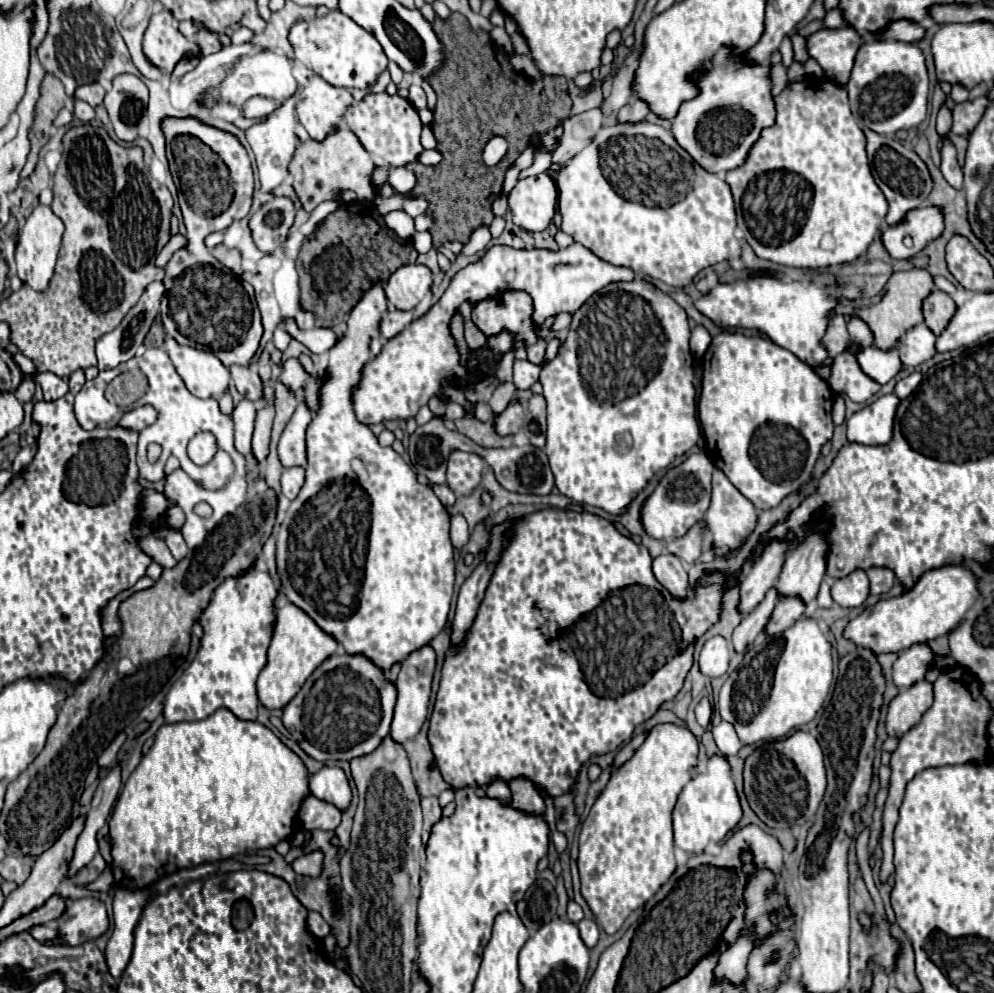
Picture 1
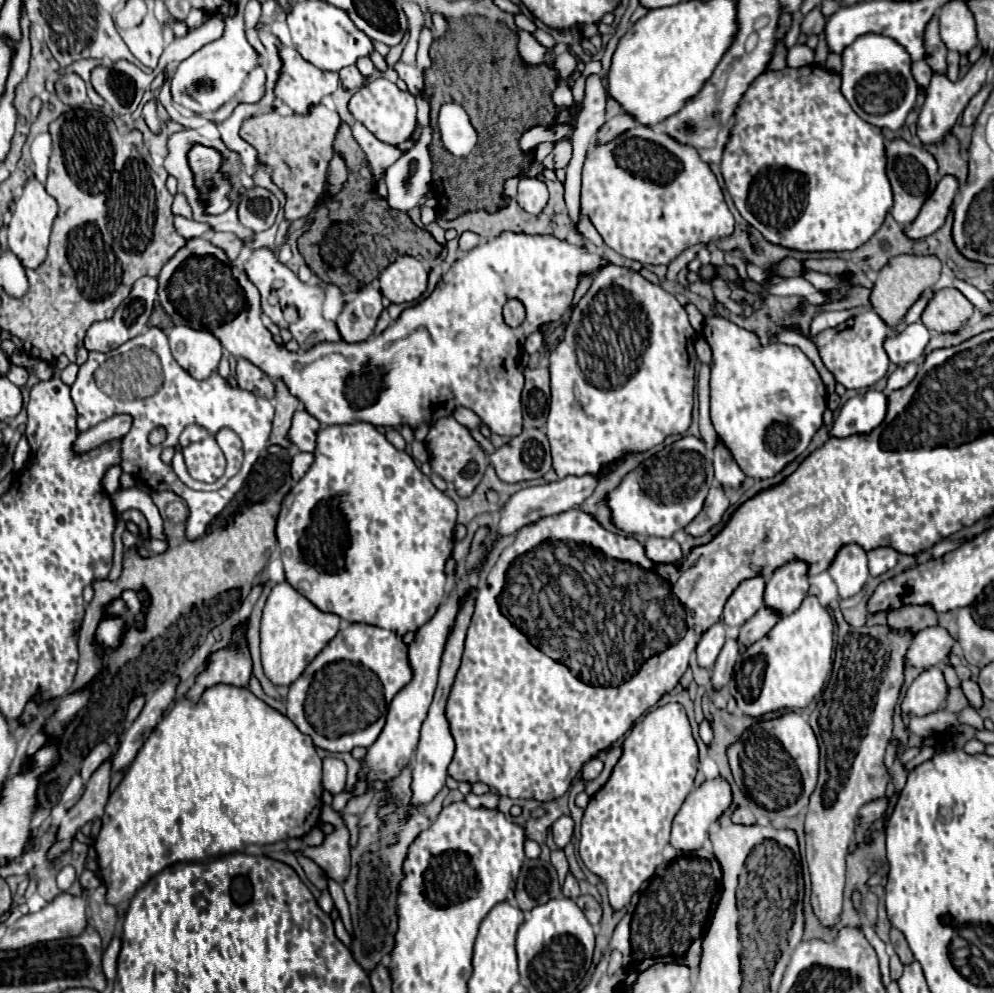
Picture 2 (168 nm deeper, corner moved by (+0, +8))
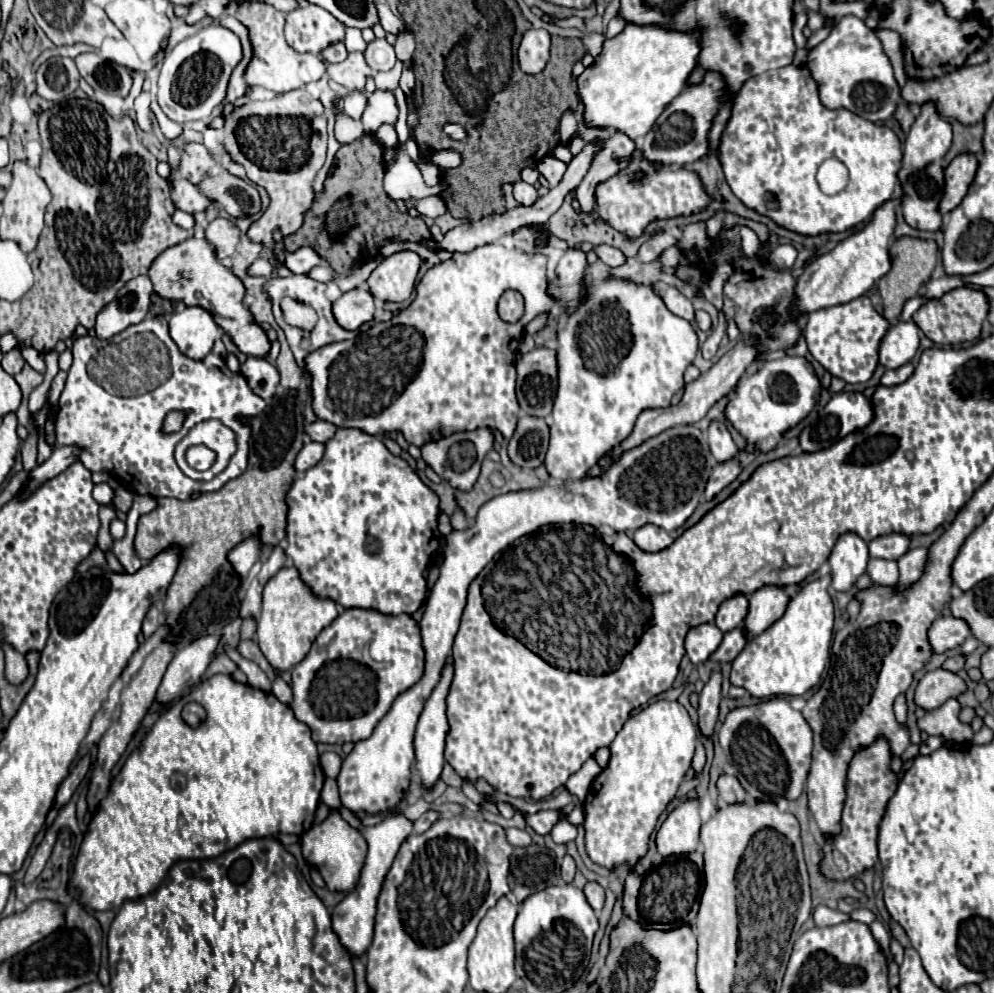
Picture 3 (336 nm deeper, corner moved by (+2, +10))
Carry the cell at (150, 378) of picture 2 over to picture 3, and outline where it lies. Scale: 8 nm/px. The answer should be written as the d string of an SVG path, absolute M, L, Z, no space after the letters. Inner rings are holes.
M149 315L143 323L125 329L111 341L79 337L71 351L73 365L59 397L61 411L55 421L55 435L59 445L75 443L83 447L79 461L89 471L105 469L133 493L189 499L193 493L219 491L227 481L239 477L247 469L251 427L243 419L263 413L267 407L265 401L255 397L245 377L241 373L231 373L219 355L209 353L203 361L193 361L179 353L169 337L167 319L163 315ZM99 357L107 361L93 361ZM167 361L171 369L169 377ZM169 411L185 411L185 421L181 431L165 435L161 433L161 425ZM205 419L219 419L231 427L237 433L239 445L229 467L221 475L209 483L199 483L181 473L173 459L173 449L195 423ZM130 466L131 469L126 469Z

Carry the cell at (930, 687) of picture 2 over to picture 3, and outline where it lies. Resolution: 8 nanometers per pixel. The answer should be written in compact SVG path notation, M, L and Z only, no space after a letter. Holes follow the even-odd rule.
M935 669L935 671L927 671L923 675L923 679L919 681L917 689L915 689L915 705L925 709L925 711L931 711L931 709L937 709L939 705L943 705L949 697L957 697L959 693L965 691L965 681L961 677L957 677L955 673L947 671L947 669Z

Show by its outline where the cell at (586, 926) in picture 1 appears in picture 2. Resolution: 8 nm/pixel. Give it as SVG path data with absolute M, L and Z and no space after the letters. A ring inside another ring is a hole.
M579 895L575 903L585 911L585 917L589 919L589 923L597 925L601 921L601 905L591 895Z

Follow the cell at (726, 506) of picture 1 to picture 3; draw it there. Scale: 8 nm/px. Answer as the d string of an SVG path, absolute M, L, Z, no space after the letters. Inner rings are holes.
M713 421L709 425L709 449L713 453L713 457L723 463L723 461L733 461L739 455L739 447L735 445L735 441L731 439L731 433L727 431L723 421Z

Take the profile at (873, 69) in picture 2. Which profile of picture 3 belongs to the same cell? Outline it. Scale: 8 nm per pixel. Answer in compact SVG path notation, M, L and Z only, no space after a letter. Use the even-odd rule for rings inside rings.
M843 17L829 37L811 49L807 67L819 83L819 95L825 107L845 107L851 113L869 121L887 121L895 115L901 99L901 87L893 75L891 61L873 29L863 19Z

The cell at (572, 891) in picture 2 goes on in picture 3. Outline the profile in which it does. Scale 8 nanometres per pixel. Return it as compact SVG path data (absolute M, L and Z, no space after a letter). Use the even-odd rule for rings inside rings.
M565 855L565 859L563 859L561 877L563 877L565 883L573 883L573 877L575 877L575 861L569 855Z

